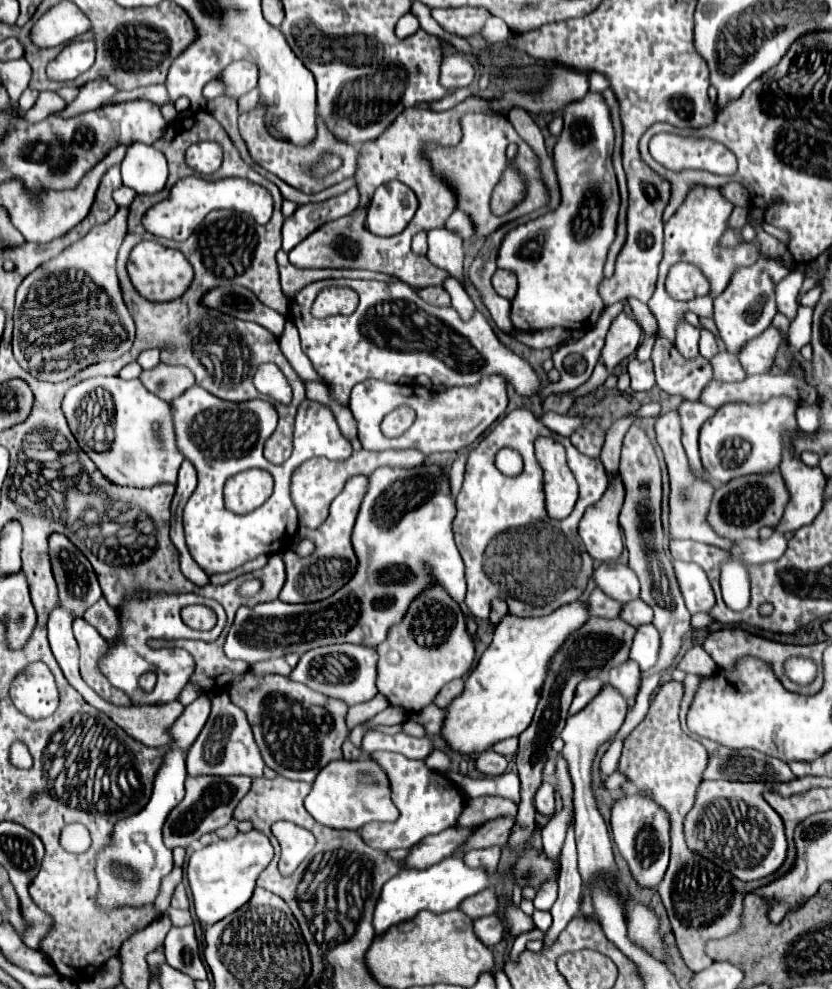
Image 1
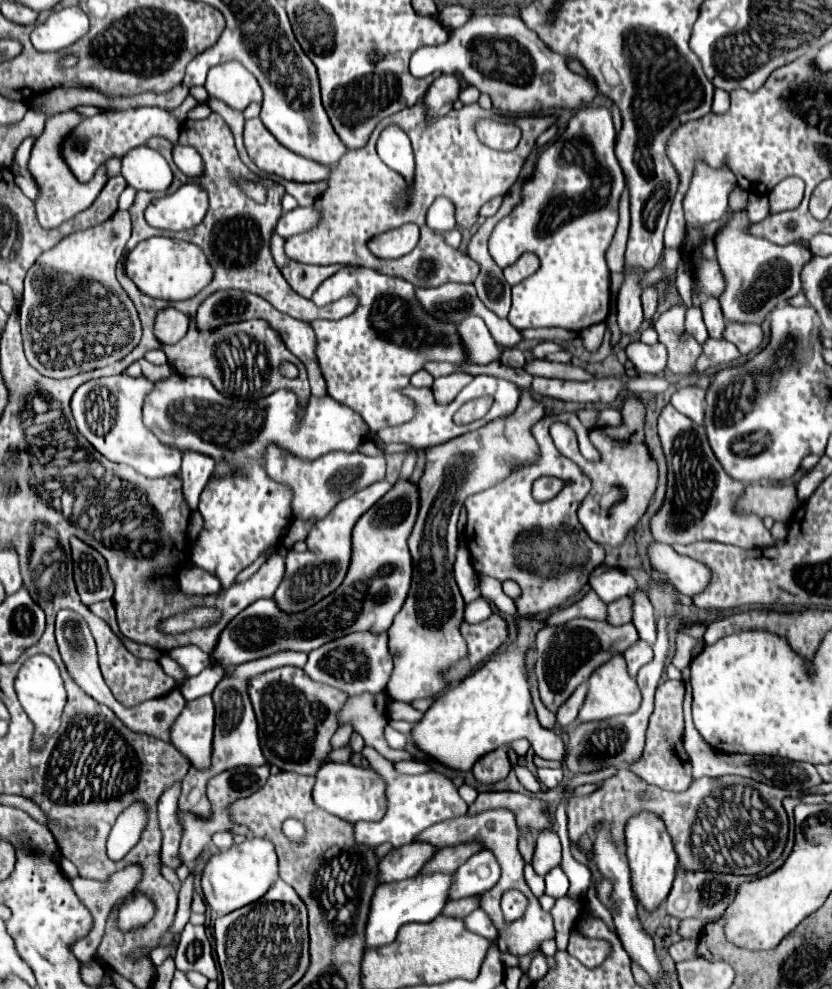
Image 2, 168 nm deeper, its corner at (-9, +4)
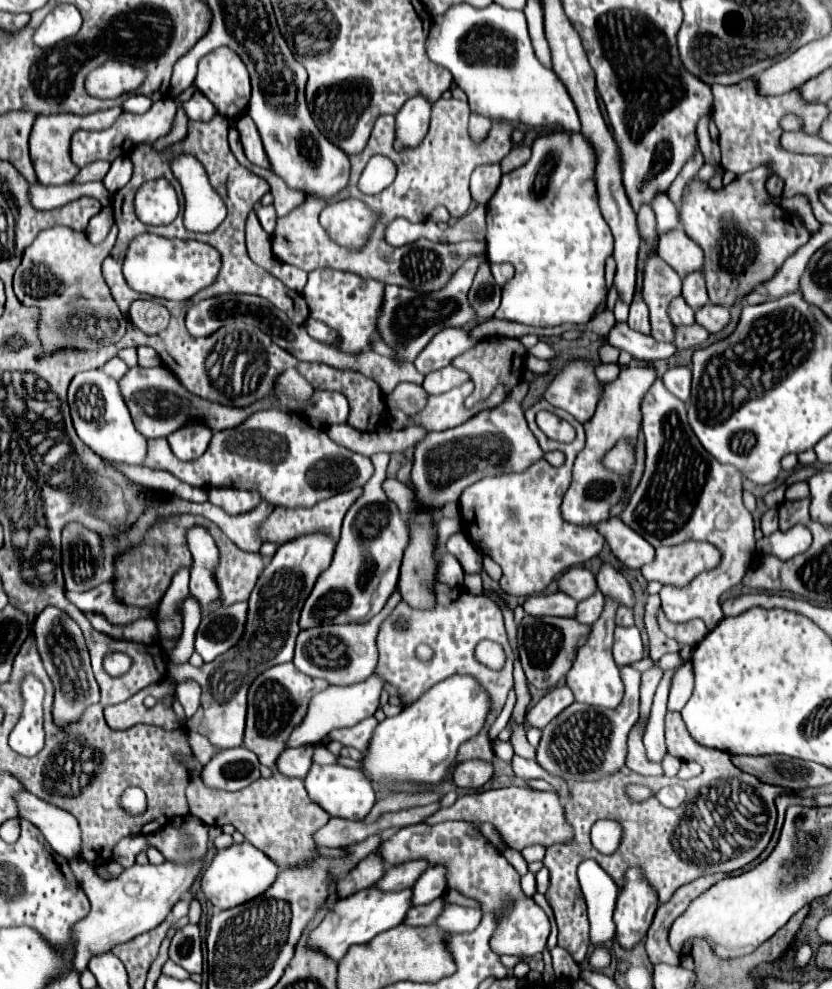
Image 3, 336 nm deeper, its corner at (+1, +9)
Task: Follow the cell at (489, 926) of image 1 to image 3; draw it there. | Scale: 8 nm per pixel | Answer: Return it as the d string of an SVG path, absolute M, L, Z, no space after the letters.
M450 905L444 907L444 915L436 921L444 931L456 935L456 933L470 933L480 925L482 911L474 907L460 907L460 905Z

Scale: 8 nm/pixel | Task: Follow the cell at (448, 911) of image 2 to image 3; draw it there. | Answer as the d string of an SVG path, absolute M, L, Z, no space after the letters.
M440 897L428 905L418 905L418 907L412 907L404 919L404 923L408 925L432 925L436 923L436 919L440 917L440 913L444 911L444 905L446 905L446 899Z

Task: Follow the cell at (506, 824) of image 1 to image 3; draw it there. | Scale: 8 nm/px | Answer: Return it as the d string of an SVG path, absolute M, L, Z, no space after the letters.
M424 859L418 861L406 861L400 863L396 867L388 867L388 871L384 873L384 879L380 879L380 883L376 887L380 887L382 891L400 891L400 889L408 889L412 887L418 877L428 869L430 865Z

